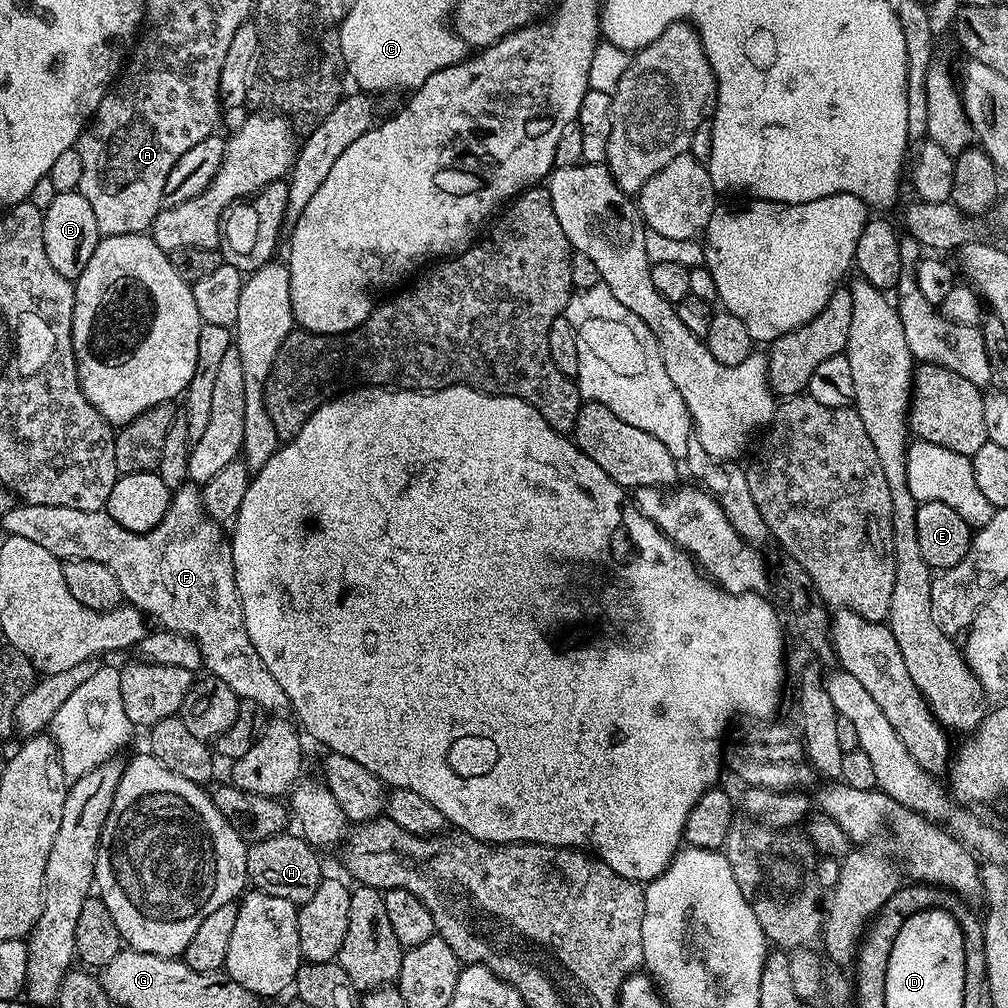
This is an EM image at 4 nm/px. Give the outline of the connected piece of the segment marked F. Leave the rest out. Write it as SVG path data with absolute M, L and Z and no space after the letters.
M191 482L184 484L182 487L172 492L172 500L168 504L166 514L162 518L162 522L158 522L158 526L149 532L131 532L122 526L118 526L118 522L114 522L114 518L110 518L107 510L103 512L91 512L90 510L70 510L66 506L46 506L45 504L26 504L23 502L13 503L12 509L2 517L4 524L4 532L7 535L17 535L33 541L35 545L42 546L48 550L50 554L57 557L61 562L66 560L93 560L102 566L106 566L114 574L114 578L118 578L118 586L120 587L121 597L127 603L136 607L137 610L144 613L149 621L157 620L159 627L166 632L177 632L188 639L196 641L198 650L200 651L200 659L203 667L207 669L211 675L216 676L222 682L226 682L226 686L230 686L230 690L234 690L234 694L239 696L241 700L249 700L254 702L258 707L263 708L268 714L284 714L289 711L290 705L286 698L286 690L282 690L282 686L278 686L278 682L274 682L274 674L270 674L270 670L266 670L266 662L262 662L262 658L258 658L258 650L254 650L254 642L250 642L250 634L246 634L246 622L242 614L242 606L240 605L240 595L236 589L236 579L234 578L234 554L232 553L232 541L226 535L219 523L213 520L211 516L206 514L206 510L200 501L201 485Z

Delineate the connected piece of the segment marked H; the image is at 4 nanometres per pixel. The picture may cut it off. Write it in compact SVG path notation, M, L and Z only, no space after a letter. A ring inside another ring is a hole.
M291 831L279 832L265 840L255 841L248 850L248 879L257 892L274 894L274 898L286 898L297 906L310 902L314 890L318 890L322 873L317 849L303 835L291 836Z

